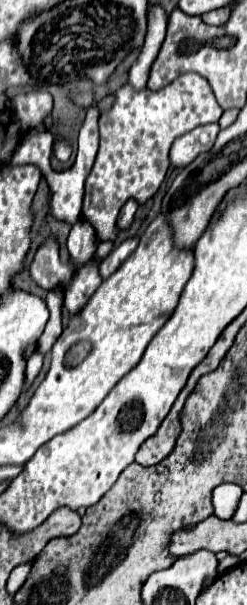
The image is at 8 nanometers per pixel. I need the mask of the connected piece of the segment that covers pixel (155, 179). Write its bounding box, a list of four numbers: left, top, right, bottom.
[81,72,223,242]

